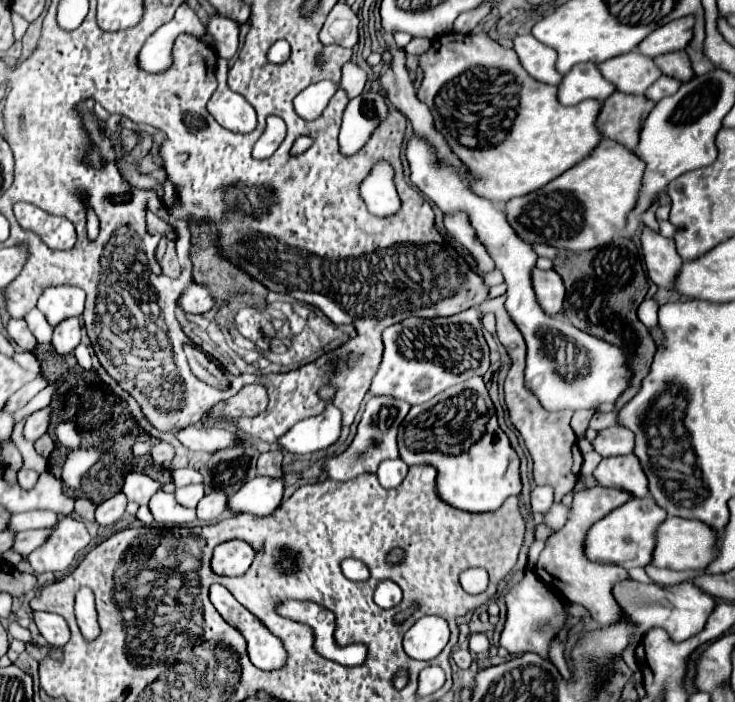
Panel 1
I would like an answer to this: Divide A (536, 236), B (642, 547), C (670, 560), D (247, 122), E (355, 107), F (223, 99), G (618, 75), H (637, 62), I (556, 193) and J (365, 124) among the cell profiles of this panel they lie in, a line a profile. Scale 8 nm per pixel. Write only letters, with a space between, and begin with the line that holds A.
A I
B
C
D F
E J
G H

